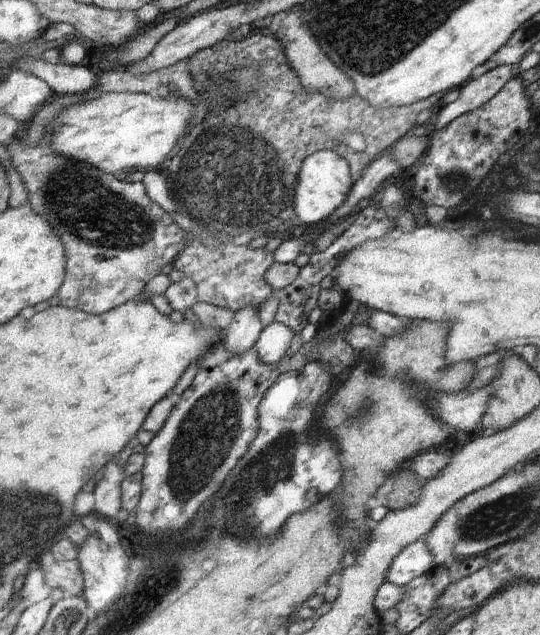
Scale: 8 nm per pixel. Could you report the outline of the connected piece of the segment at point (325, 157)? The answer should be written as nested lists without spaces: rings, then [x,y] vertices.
[[[319,150],[315,154],[309,154],[309,158],[305,158],[304,166],[301,166],[296,198],[293,198],[293,206],[296,207],[299,220],[304,224],[324,222],[339,206],[345,204],[345,200],[352,193],[353,184],[352,171],[347,160],[335,150]]]

